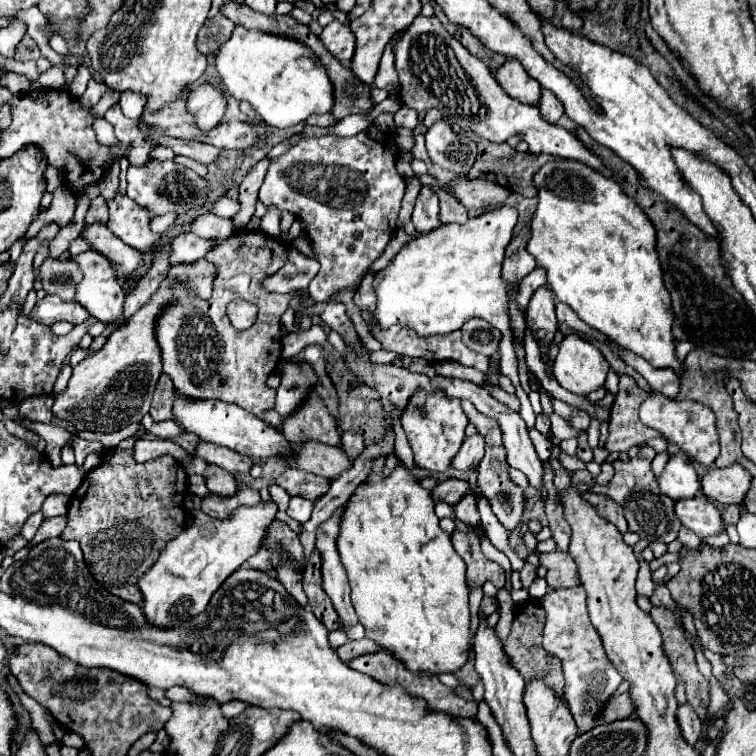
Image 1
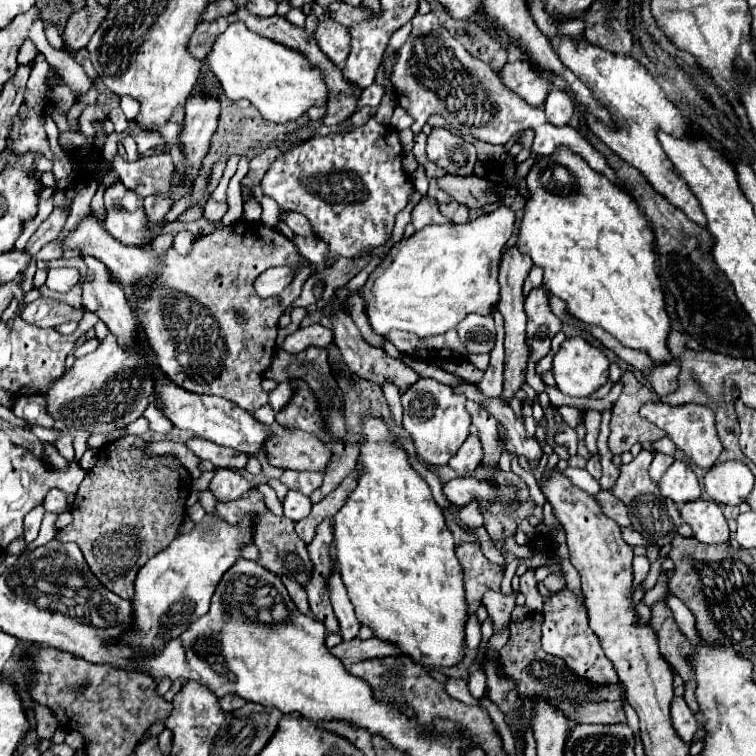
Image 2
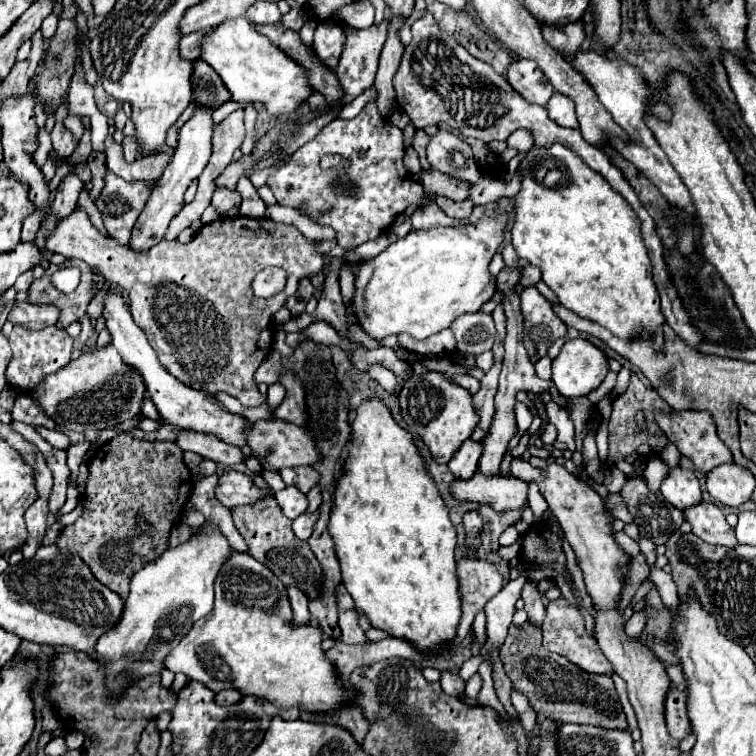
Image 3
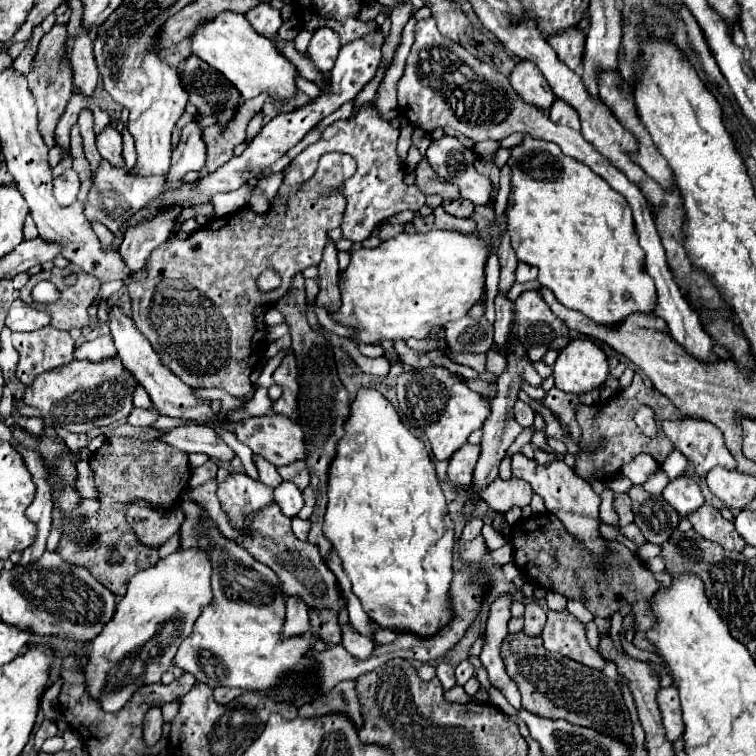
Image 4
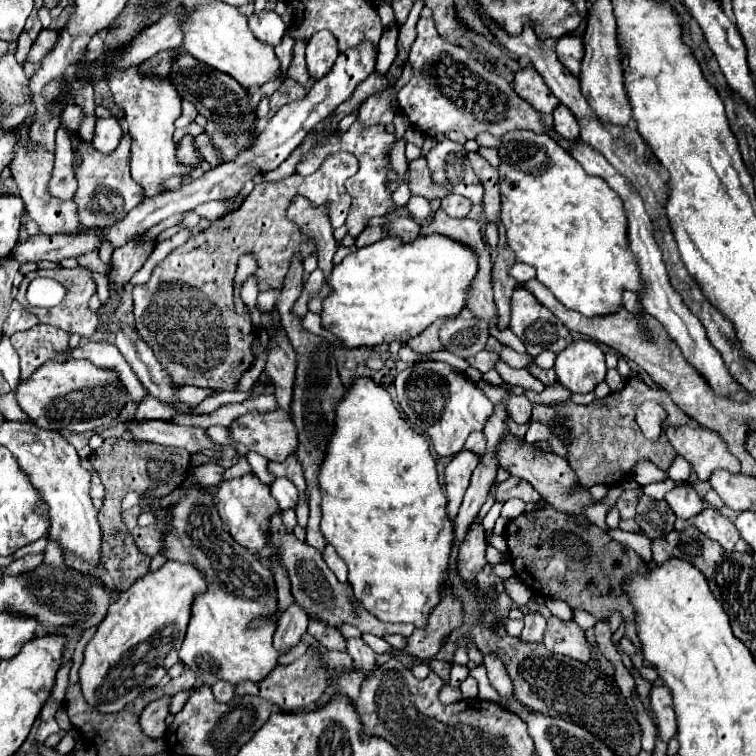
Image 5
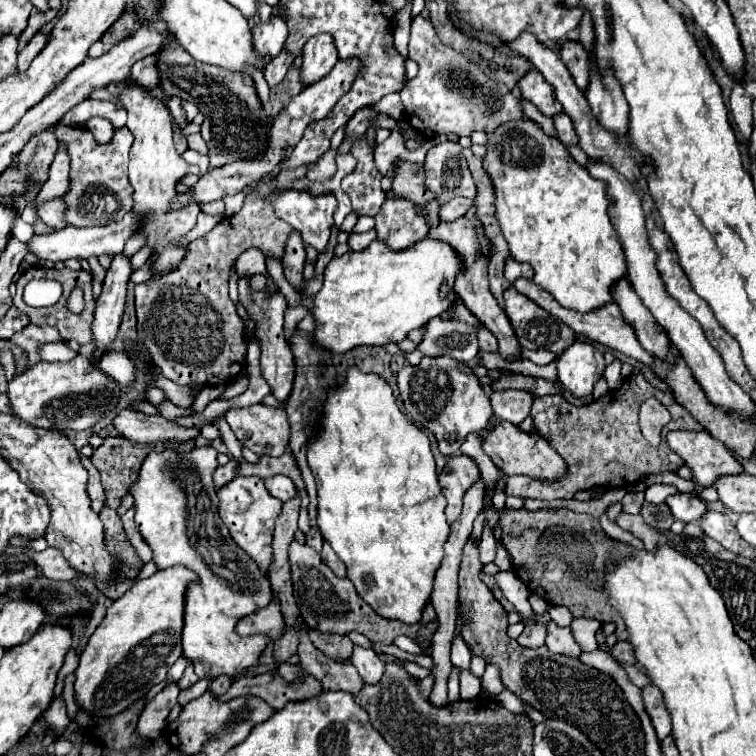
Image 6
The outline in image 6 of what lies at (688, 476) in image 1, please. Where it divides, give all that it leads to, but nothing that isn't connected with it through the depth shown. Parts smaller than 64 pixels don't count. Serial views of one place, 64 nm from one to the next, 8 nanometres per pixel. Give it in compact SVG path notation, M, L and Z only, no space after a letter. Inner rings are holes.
M676 494L666 500L672 516L682 522L698 522L706 514L706 504L696 494Z

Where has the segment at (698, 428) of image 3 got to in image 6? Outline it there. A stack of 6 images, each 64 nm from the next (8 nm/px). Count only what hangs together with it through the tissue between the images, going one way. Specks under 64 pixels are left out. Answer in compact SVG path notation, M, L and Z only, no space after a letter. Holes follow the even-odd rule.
M676 430L666 436L668 446L684 460L692 470L694 480L702 486L714 486L720 476L742 472L742 464L728 452L728 448L712 438L708 432Z

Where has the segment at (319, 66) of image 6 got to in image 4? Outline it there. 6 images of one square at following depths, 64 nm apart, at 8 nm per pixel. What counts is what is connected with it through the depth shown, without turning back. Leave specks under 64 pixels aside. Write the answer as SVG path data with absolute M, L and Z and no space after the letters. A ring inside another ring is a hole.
M320 28L314 32L306 56L324 76L328 76L328 72L336 62L338 52L340 52L340 38L336 36L336 32L332 32L330 28Z

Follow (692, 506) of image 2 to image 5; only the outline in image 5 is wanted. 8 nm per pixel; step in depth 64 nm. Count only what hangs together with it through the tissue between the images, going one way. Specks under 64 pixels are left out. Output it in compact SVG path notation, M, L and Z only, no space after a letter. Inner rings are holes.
M704 508L702 514L696 518L696 528L700 528L700 532L704 532L708 538L716 540L726 552L752 554L752 548L740 538L736 526L716 508Z

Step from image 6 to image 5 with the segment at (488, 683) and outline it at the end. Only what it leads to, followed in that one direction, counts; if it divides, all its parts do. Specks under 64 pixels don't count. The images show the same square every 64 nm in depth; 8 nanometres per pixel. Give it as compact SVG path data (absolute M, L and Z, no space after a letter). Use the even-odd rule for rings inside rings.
M484 656L484 666L488 670L488 680L490 680L490 686L502 696L502 698L508 698L512 696L512 682L504 670L504 664L496 658L496 656Z

